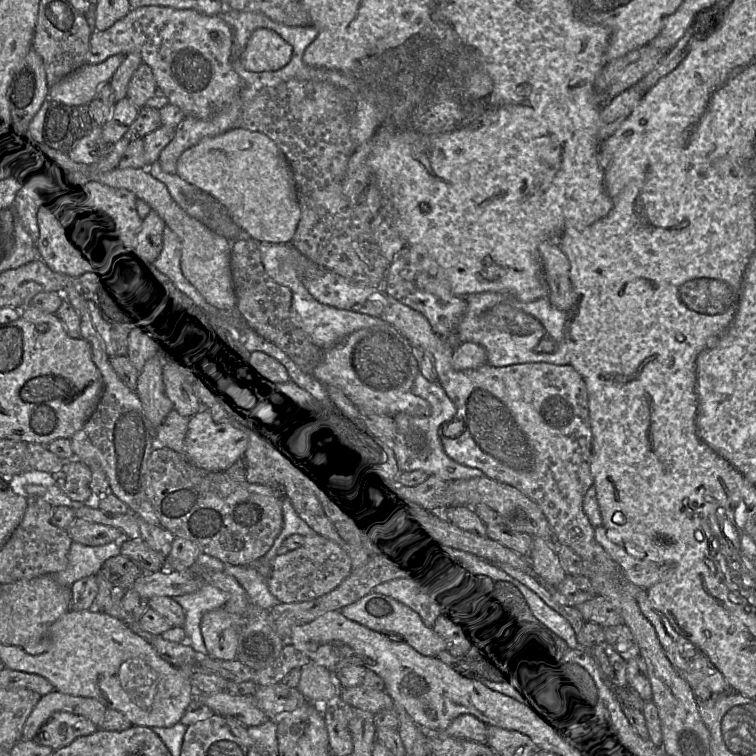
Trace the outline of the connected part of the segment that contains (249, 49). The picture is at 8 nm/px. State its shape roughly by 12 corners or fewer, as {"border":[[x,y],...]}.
{"border":[[259,28],[239,60],[250,72],[286,66],[292,47]]}

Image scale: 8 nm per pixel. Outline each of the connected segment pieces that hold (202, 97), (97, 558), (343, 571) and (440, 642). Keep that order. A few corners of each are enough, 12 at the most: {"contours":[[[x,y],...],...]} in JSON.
{"contours":[[[132,9],[86,64],[137,53],[186,118],[243,87],[222,16]],[[72,541],[67,567],[54,574],[70,587],[97,575],[119,554],[120,541],[97,546]],[[316,533],[273,559],[267,583],[280,602],[337,588],[349,552]],[[371,591],[340,611],[423,655],[447,638],[408,605]]]}

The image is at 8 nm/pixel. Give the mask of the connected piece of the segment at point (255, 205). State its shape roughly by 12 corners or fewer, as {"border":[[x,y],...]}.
{"border":[[235,127],[176,175],[257,243],[291,244],[296,183],[266,135]]}

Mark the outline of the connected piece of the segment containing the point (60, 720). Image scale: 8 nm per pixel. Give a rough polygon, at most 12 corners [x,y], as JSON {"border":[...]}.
{"border":[[57,712],[33,740],[58,750],[99,728],[83,716]]}

